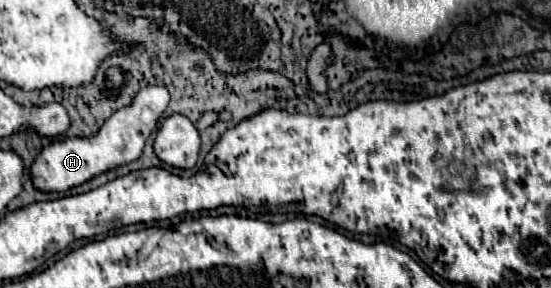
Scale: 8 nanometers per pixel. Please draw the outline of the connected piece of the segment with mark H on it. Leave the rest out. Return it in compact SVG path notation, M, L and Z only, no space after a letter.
M147 86L139 90L133 104L117 110L103 128L91 138L67 138L63 142L51 142L43 148L32 164L33 184L43 192L63 192L79 186L93 176L107 172L119 164L133 162L141 156L145 140L155 130L157 120L169 106L169 92L165 86Z

